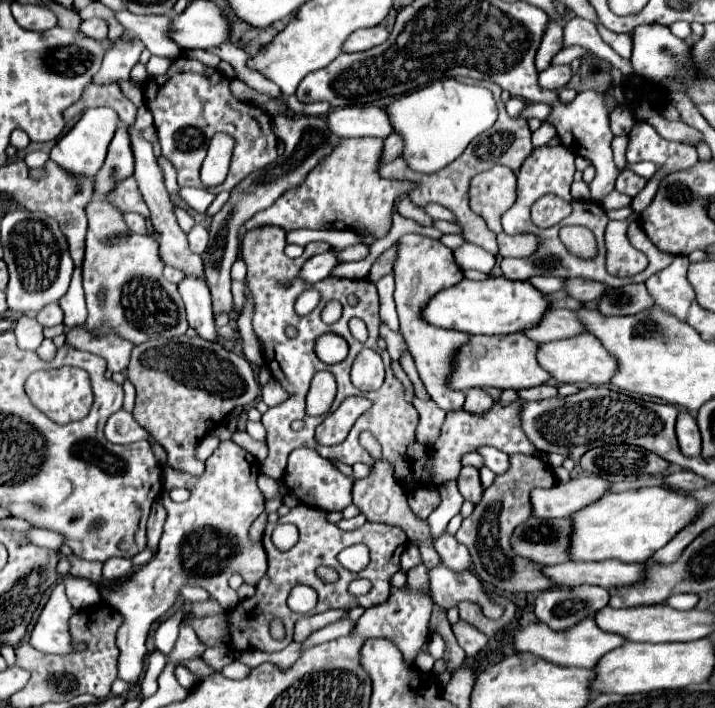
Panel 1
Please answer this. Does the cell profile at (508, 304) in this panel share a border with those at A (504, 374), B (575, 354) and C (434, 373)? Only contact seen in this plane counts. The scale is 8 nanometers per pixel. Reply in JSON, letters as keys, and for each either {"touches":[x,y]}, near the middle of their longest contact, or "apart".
{"A":{"touches":[496,334]},"B":"apart","C":{"touches":[435,324]}}

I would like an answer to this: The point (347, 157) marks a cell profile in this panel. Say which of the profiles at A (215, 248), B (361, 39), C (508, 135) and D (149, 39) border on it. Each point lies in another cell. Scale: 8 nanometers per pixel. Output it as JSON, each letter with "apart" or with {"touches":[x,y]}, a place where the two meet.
{"A":{"touches":[297,186]},"B":"apart","C":{"touches":[398,179]},"D":"apart"}

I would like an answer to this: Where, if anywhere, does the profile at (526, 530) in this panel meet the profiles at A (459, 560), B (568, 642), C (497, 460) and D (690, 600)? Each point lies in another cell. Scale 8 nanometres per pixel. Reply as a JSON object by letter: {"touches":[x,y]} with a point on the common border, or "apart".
{"A":"apart","B":"apart","C":"apart","D":"apart"}

